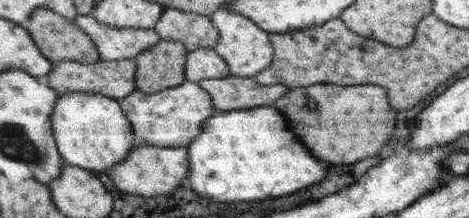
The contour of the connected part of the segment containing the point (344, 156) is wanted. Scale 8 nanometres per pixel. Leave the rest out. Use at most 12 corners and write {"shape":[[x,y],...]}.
{"shape":[[319,83],[272,105],[315,157],[353,164],[395,131],[385,89]]}

